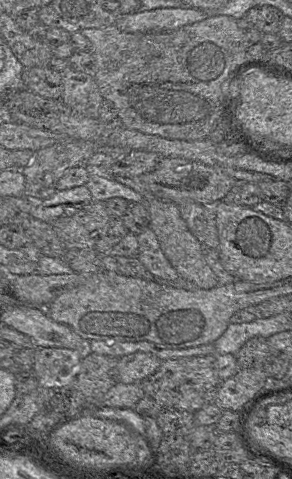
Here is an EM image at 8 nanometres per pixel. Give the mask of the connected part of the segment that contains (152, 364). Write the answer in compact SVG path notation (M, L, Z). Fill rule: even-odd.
M136 352L119 358L117 364L117 381L122 383L140 383L160 367L162 361L156 356Z

